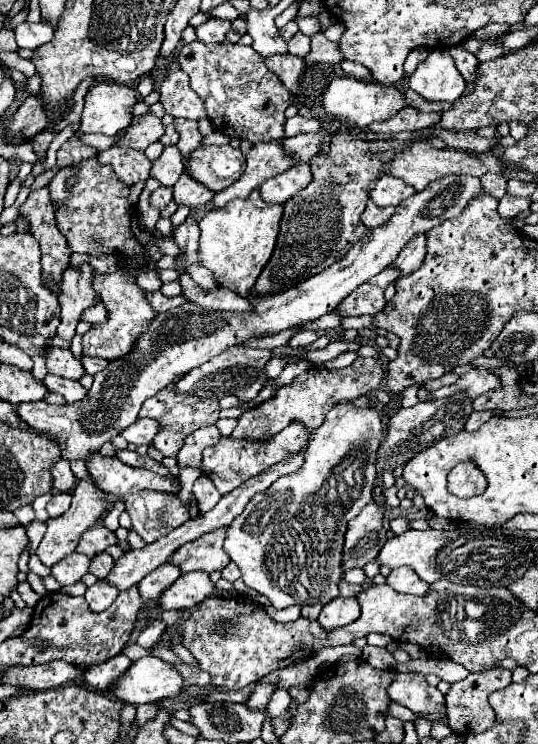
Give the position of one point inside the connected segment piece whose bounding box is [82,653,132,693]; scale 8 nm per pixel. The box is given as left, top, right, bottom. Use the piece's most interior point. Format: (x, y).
(101, 675)

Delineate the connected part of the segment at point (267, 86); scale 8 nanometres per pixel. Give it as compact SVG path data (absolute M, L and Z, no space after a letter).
M194 41L180 49L178 63L190 75L190 87L206 103L216 131L250 143L284 139L284 101L290 101L290 93L252 47Z

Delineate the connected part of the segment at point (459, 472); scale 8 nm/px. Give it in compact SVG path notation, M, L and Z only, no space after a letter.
M470 461L460 463L448 475L448 491L456 497L474 497L474 495L480 495L486 487L488 487L486 477Z

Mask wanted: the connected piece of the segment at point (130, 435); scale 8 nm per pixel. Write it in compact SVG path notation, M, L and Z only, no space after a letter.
M136 419L130 427L126 427L120 435L130 443L130 445L150 445L154 435L158 433L158 421L154 419Z

